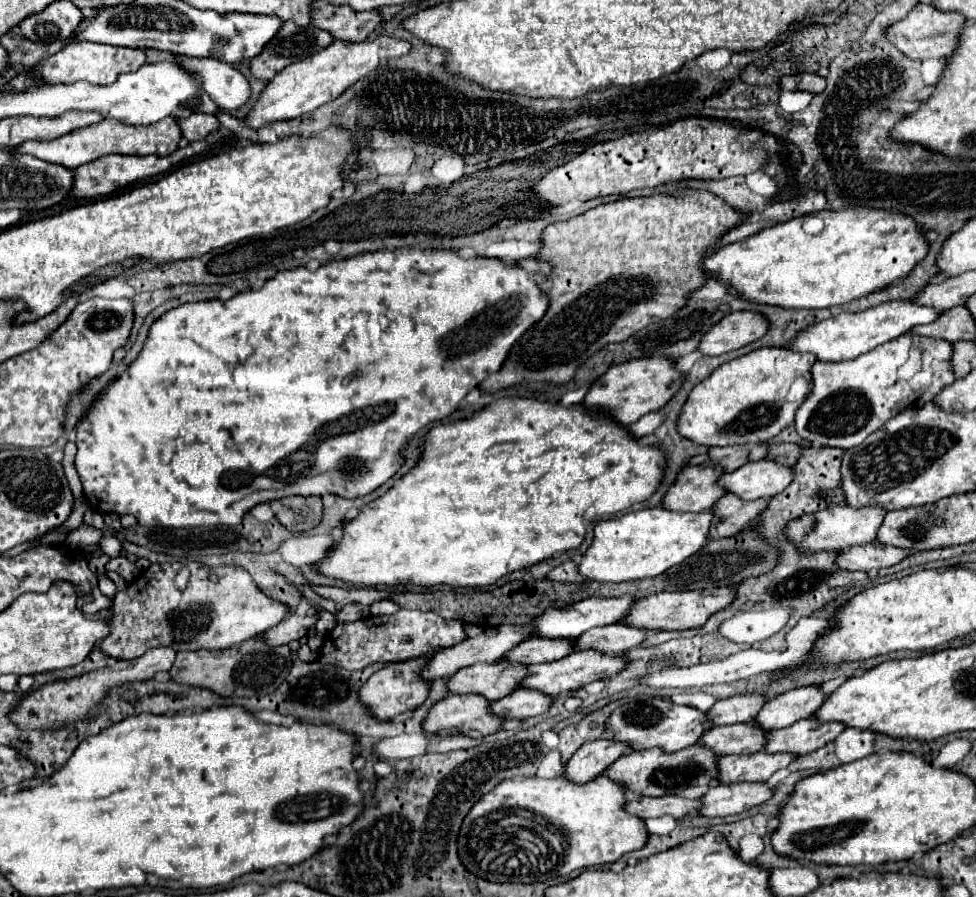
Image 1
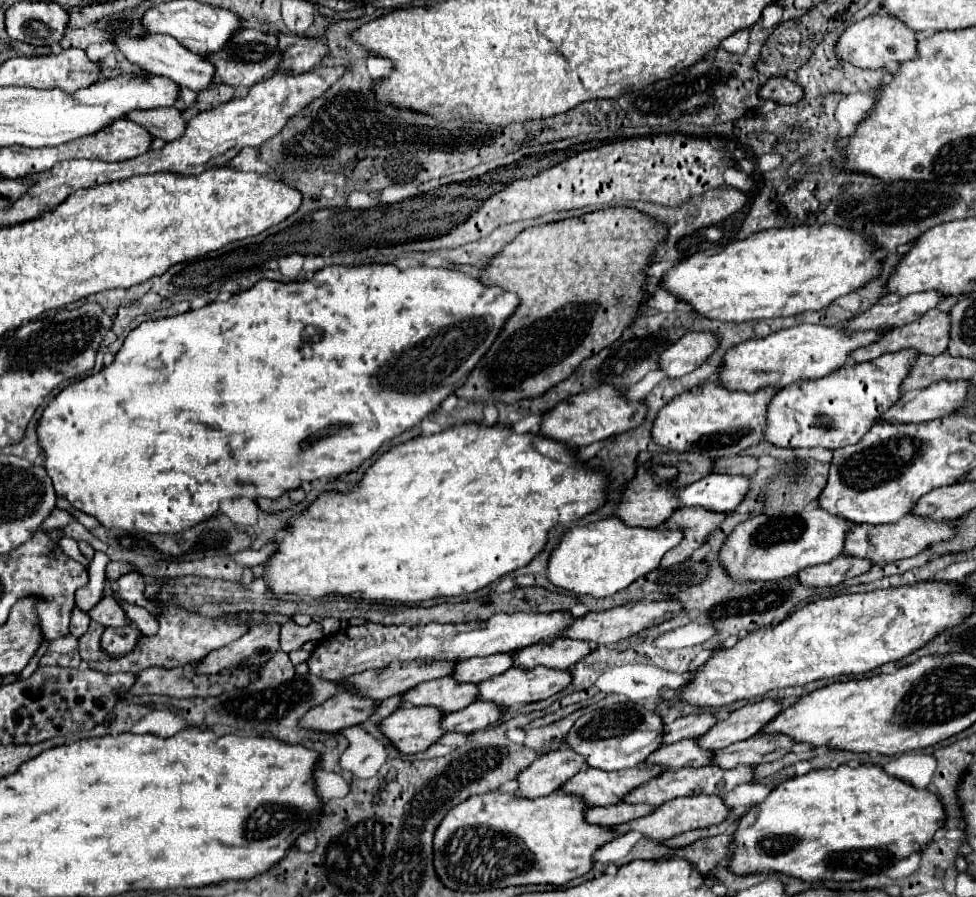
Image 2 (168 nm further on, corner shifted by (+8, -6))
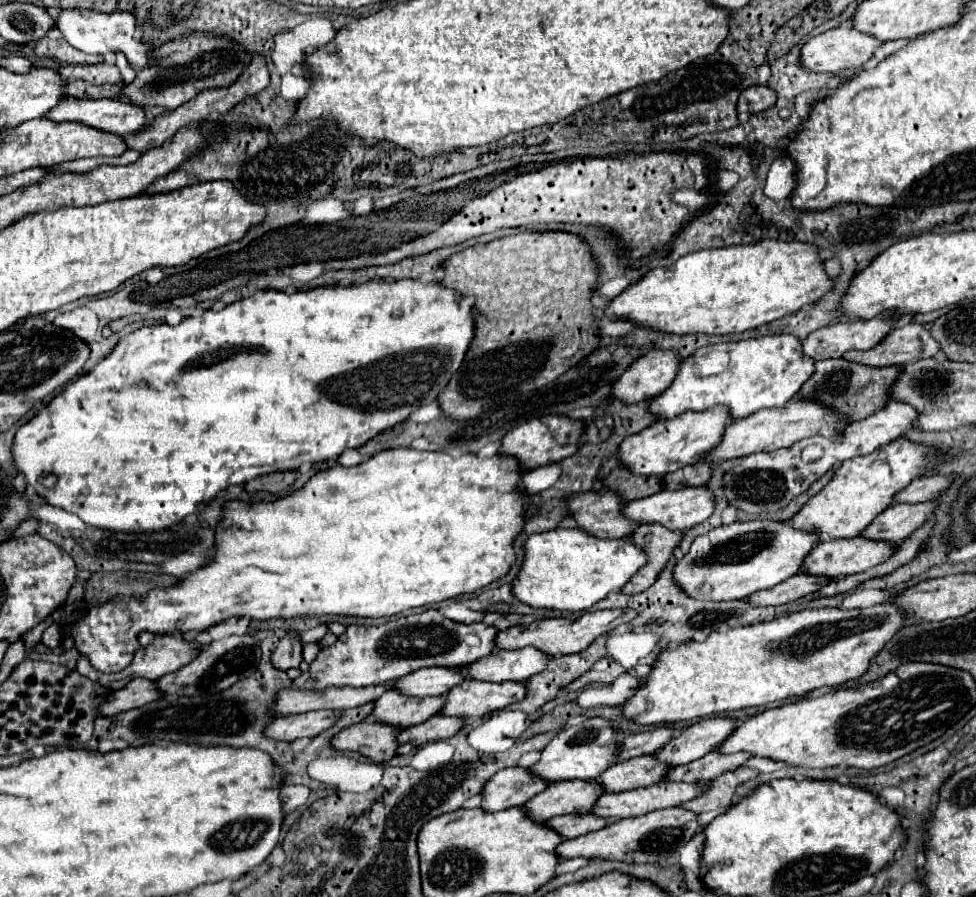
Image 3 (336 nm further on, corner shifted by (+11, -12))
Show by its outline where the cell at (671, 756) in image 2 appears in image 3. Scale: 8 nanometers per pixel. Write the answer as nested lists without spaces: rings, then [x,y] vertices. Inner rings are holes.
[[[640,756],[618,762],[612,768],[606,768],[596,778],[596,782],[600,784],[600,788],[604,788],[604,792],[622,792],[658,784],[666,770],[668,766],[664,762],[658,762],[652,756]]]

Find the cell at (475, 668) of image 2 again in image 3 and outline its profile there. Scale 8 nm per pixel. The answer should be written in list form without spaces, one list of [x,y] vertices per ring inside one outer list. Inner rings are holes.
[[[422,668],[394,680],[394,690],[408,696],[444,696],[452,686],[460,684],[460,680],[464,680],[464,676],[460,676],[456,668]]]

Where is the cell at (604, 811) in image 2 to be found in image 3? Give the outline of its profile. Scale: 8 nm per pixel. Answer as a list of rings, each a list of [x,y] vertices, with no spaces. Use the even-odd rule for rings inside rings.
[[[572,814],[572,816],[556,816],[552,820],[544,822],[548,828],[558,832],[562,838],[578,838],[582,834],[588,834],[592,830],[600,830],[608,824],[608,820],[598,818],[594,814]]]

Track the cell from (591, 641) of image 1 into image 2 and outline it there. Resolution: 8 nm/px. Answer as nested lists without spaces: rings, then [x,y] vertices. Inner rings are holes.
[[[563,636],[547,638],[545,642],[537,642],[533,646],[517,650],[515,666],[523,670],[529,670],[535,666],[567,670],[567,668],[573,668],[575,662],[579,662],[579,658],[585,658],[587,654],[591,654],[589,642],[579,642]]]

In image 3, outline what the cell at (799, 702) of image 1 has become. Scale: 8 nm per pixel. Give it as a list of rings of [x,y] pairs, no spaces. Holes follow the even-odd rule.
[[[706,718],[700,720],[682,732],[678,732],[660,752],[654,752],[654,758],[666,762],[668,766],[688,764],[722,744],[732,730],[736,728],[732,718]]]

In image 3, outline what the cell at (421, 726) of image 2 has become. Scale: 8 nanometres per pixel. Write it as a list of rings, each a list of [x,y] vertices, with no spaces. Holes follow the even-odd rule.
[[[364,720],[360,724],[340,730],[330,740],[330,744],[334,750],[358,752],[370,758],[372,762],[388,762],[392,756],[396,756],[398,732],[400,732],[398,728],[376,724],[372,720]]]

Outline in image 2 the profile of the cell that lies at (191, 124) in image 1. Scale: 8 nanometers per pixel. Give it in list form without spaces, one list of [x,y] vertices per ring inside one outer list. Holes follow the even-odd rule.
[[[153,108],[145,112],[135,112],[127,116],[133,122],[139,122],[145,130],[149,130],[155,138],[163,138],[165,142],[177,140],[183,136],[183,130],[187,126],[183,114],[179,108]]]

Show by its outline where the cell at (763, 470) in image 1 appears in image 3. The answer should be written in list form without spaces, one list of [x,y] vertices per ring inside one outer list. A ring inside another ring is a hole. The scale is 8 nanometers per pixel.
[[[700,486],[700,488],[682,488],[682,490],[662,490],[656,492],[648,498],[640,498],[640,500],[632,500],[628,504],[624,504],[622,512],[626,518],[638,522],[638,524],[662,524],[668,530],[674,532],[684,532],[700,522],[704,522],[714,510],[714,502],[712,502],[712,494]],[[678,526],[678,528],[674,528]]]

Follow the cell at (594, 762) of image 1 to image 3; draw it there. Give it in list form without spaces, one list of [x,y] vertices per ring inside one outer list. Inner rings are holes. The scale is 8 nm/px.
[[[504,768],[488,780],[482,788],[482,804],[484,812],[498,812],[514,806],[524,806],[532,796],[546,788],[546,780],[538,776],[528,776],[524,768]]]

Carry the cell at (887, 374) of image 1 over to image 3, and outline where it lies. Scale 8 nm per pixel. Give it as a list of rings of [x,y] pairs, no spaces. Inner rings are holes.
[[[798,396],[792,398],[784,408],[768,408],[768,410],[760,410],[754,412],[752,416],[744,418],[744,420],[734,420],[728,424],[728,428],[724,430],[724,438],[720,440],[720,444],[716,448],[712,448],[712,452],[704,458],[704,462],[716,462],[716,460],[732,460],[732,458],[742,458],[748,456],[752,452],[774,452],[780,448],[790,448],[792,444],[796,444],[802,438],[808,436],[826,436],[830,440],[838,440],[840,438],[840,430],[846,426],[844,416],[828,412],[826,406],[814,402],[814,400],[800,400]]]

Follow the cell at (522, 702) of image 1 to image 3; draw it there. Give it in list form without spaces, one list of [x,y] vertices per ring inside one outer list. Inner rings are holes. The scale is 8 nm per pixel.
[[[432,716],[432,720],[426,720],[424,724],[416,724],[412,728],[400,730],[396,736],[398,744],[412,744],[412,746],[422,746],[426,742],[436,742],[436,740],[446,740],[454,736],[462,728],[464,720],[460,718],[450,718],[450,716]]]

